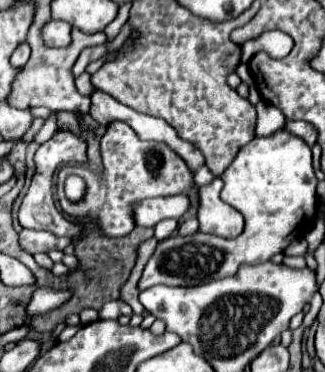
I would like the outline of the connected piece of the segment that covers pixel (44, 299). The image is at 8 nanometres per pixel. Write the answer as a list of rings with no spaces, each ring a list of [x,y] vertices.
[[[38,288],[28,304],[28,314],[34,316],[34,314],[48,312],[48,310],[64,304],[68,298],[70,298],[70,292],[60,292],[60,290],[52,290],[52,288]]]

